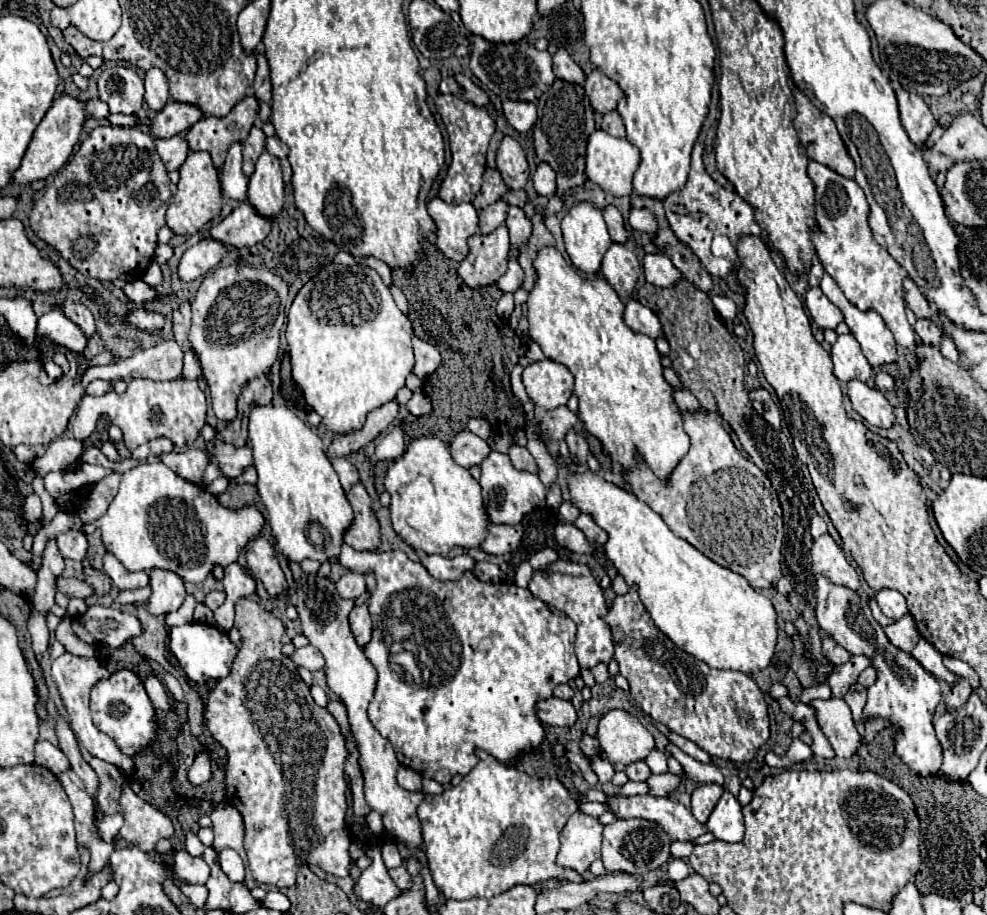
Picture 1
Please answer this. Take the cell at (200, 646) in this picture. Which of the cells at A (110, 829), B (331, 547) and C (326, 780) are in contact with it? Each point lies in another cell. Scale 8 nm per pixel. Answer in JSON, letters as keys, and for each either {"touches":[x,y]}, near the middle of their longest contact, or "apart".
{"A":"apart","B":"apart","C":{"touches":[231,664]}}

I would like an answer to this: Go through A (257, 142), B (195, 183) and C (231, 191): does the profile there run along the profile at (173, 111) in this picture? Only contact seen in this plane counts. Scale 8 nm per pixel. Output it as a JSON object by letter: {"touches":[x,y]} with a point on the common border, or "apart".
{"A":"apart","B":"apart","C":"apart"}

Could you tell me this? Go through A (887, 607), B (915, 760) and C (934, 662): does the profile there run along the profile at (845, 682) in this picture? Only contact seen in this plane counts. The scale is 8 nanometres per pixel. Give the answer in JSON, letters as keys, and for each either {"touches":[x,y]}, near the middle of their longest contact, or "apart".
{"A":"apart","B":{"touches":[865,655]},"C":"apart"}

